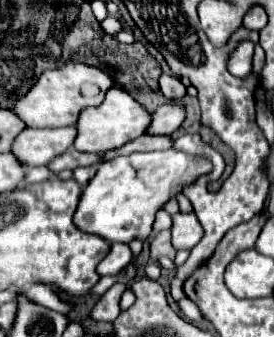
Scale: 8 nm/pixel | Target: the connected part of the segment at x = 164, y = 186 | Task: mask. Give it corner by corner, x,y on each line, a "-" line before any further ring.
165,150
165,152
135,152
129,156
119,156
113,160
107,160
99,164
97,174
87,182
87,186
81,192
79,206
75,210
75,226
81,228
83,232
97,234
107,242
131,242
133,238
147,240
151,232
151,224
155,218
155,212
161,210
161,206
169,200
175,198
177,192
181,192
183,184
189,184
195,180
199,174
205,174
211,170
211,162
187,156
177,150

